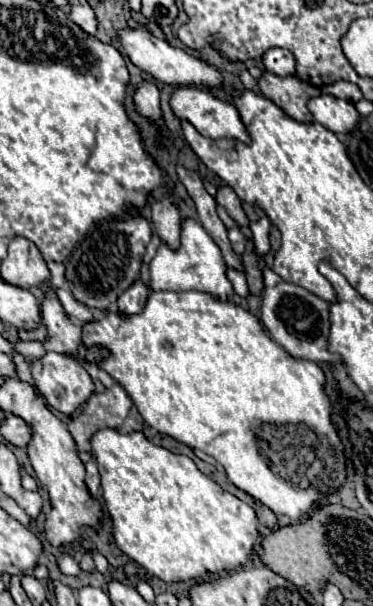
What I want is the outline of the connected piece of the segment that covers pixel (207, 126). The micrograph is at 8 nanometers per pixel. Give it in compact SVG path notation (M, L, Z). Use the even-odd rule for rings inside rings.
M181 86L171 96L171 108L179 120L189 120L197 128L197 132L207 138L233 138L233 140L241 140L241 142L249 144L249 132L247 132L245 124L241 122L237 108L231 102L215 98L211 92Z

